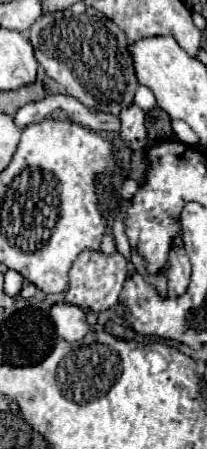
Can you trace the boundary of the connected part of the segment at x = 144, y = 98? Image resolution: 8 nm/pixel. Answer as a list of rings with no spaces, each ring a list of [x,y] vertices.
[[[140,85],[140,87],[138,87],[138,93],[136,93],[136,97],[134,97],[134,103],[136,103],[140,109],[144,109],[146,113],[148,113],[148,111],[152,111],[152,109],[156,107],[154,93],[152,93],[148,87],[144,87],[144,85]]]

